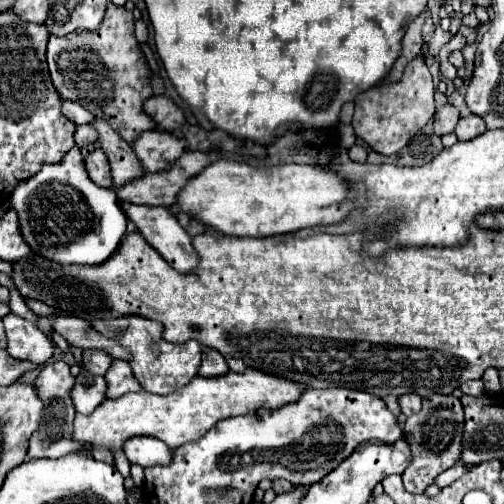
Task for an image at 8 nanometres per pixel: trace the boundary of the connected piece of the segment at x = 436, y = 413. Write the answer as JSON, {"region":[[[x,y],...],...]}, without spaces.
{"region":[[[432,394],[430,398],[422,400],[422,410],[410,416],[404,424],[404,436],[412,448],[412,464],[402,474],[404,488],[410,494],[424,494],[424,490],[434,482],[434,478],[454,466],[462,452],[462,424],[464,424],[464,410],[458,398]]]}

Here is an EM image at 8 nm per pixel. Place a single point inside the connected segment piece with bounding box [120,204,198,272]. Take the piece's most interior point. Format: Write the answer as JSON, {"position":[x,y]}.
{"position":[159,226]}

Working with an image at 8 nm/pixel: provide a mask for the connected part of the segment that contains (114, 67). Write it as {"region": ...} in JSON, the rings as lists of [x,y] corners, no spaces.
{"region":[[[110,2],[98,30],[62,38],[50,36],[48,68],[54,88],[64,100],[78,102],[96,118],[106,120],[128,144],[136,142],[142,132],[156,128],[154,120],[142,108],[154,96],[150,84],[152,74],[134,36],[134,16],[124,6]]]}

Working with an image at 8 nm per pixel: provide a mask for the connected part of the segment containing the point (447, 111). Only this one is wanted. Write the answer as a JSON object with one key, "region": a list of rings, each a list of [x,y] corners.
{"region":[[[446,104],[446,106],[438,108],[436,116],[434,116],[434,134],[444,136],[448,132],[454,132],[454,126],[456,126],[458,118],[460,118],[460,114],[452,104]]]}

